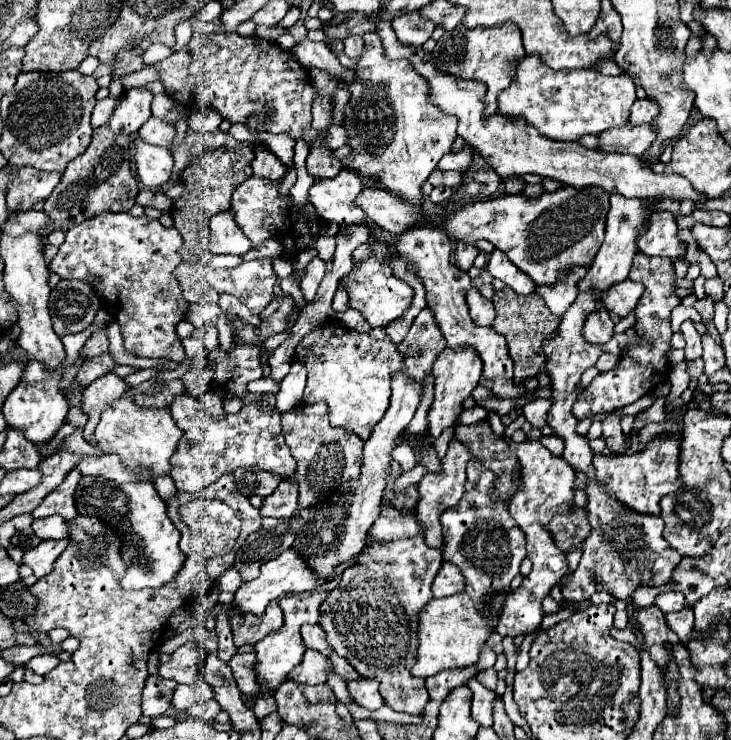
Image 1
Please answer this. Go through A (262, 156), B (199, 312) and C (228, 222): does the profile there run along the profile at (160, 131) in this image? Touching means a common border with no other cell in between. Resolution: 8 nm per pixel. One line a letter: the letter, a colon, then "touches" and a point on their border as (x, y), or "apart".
A: apart
B: apart
C: apart

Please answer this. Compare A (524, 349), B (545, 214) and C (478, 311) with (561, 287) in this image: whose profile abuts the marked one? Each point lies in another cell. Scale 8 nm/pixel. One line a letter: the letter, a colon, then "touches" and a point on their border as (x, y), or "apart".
A: touches (551, 311)
B: touches (563, 274)
C: apart

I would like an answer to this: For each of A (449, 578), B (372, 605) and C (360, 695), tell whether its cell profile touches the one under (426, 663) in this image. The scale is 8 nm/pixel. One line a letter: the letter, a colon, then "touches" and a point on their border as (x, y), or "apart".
A: touches (449, 595)
B: touches (417, 642)
C: apart

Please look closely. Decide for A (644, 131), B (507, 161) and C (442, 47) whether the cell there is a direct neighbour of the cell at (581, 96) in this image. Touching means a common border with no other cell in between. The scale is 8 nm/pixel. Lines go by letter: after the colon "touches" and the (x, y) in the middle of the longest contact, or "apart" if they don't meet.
A: touches (612, 127)
B: touches (535, 127)
C: touches (513, 76)

